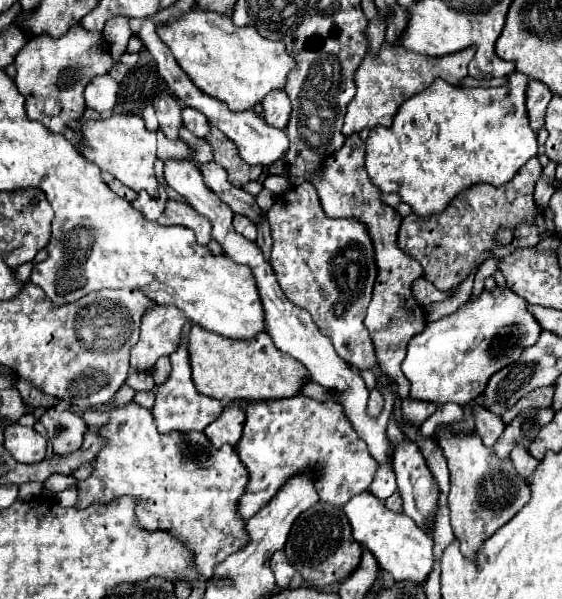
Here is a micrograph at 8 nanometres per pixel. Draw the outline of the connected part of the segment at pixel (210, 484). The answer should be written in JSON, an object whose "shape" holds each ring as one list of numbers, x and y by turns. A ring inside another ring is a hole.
{"shape":[[129,403,125,407,117,407,111,411,109,421,101,429,101,435,107,439,107,445,99,451,97,461,93,463,93,473,89,479,77,485,79,501,77,507,89,507,91,503,109,503,121,495,133,495,139,499,137,519,147,529,167,529,173,531,183,543,195,551,195,561,199,569,199,577,209,577,213,569,225,561,229,555,237,553,241,547,249,543,249,533,245,529,245,521,241,519,237,505,245,495,249,483,249,471,241,463,235,447,211,447,209,439,199,431,189,433,159,433,153,415,149,409]]}

